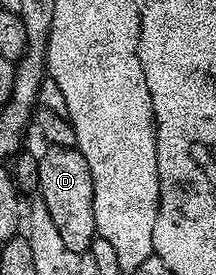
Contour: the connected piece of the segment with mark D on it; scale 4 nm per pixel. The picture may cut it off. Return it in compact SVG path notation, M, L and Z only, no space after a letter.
M49 145L47 149L45 154L39 155L38 196L46 202L67 253L72 256L89 253L93 240L98 236L94 224L94 184L90 164L86 164L86 156L82 156L75 146Z

